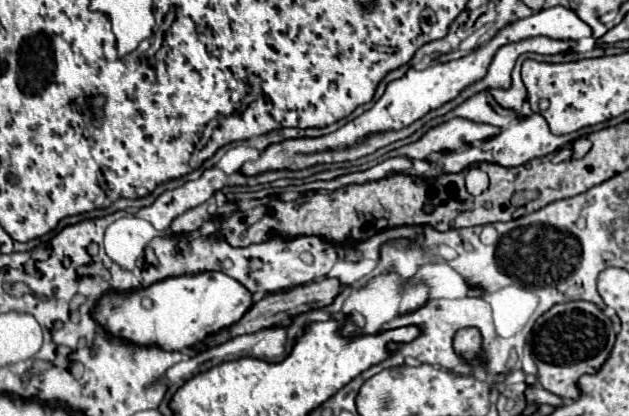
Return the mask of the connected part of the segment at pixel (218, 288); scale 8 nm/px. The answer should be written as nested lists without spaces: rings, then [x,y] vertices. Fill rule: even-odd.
[[[202,272],[196,276],[178,276],[178,278],[166,278],[162,282],[152,284],[146,290],[134,290],[134,292],[126,292],[126,294],[106,294],[100,304],[94,310],[94,318],[116,338],[134,342],[138,346],[160,346],[164,350],[186,350],[192,348],[196,344],[200,344],[202,340],[206,340],[212,334],[218,334],[226,328],[230,328],[232,324],[236,324],[244,314],[246,308],[250,308],[250,304],[254,304],[252,300],[252,292],[242,286],[240,282],[236,282],[234,278],[226,276],[224,272]],[[142,300],[148,300],[150,306],[146,308],[142,304]]]

